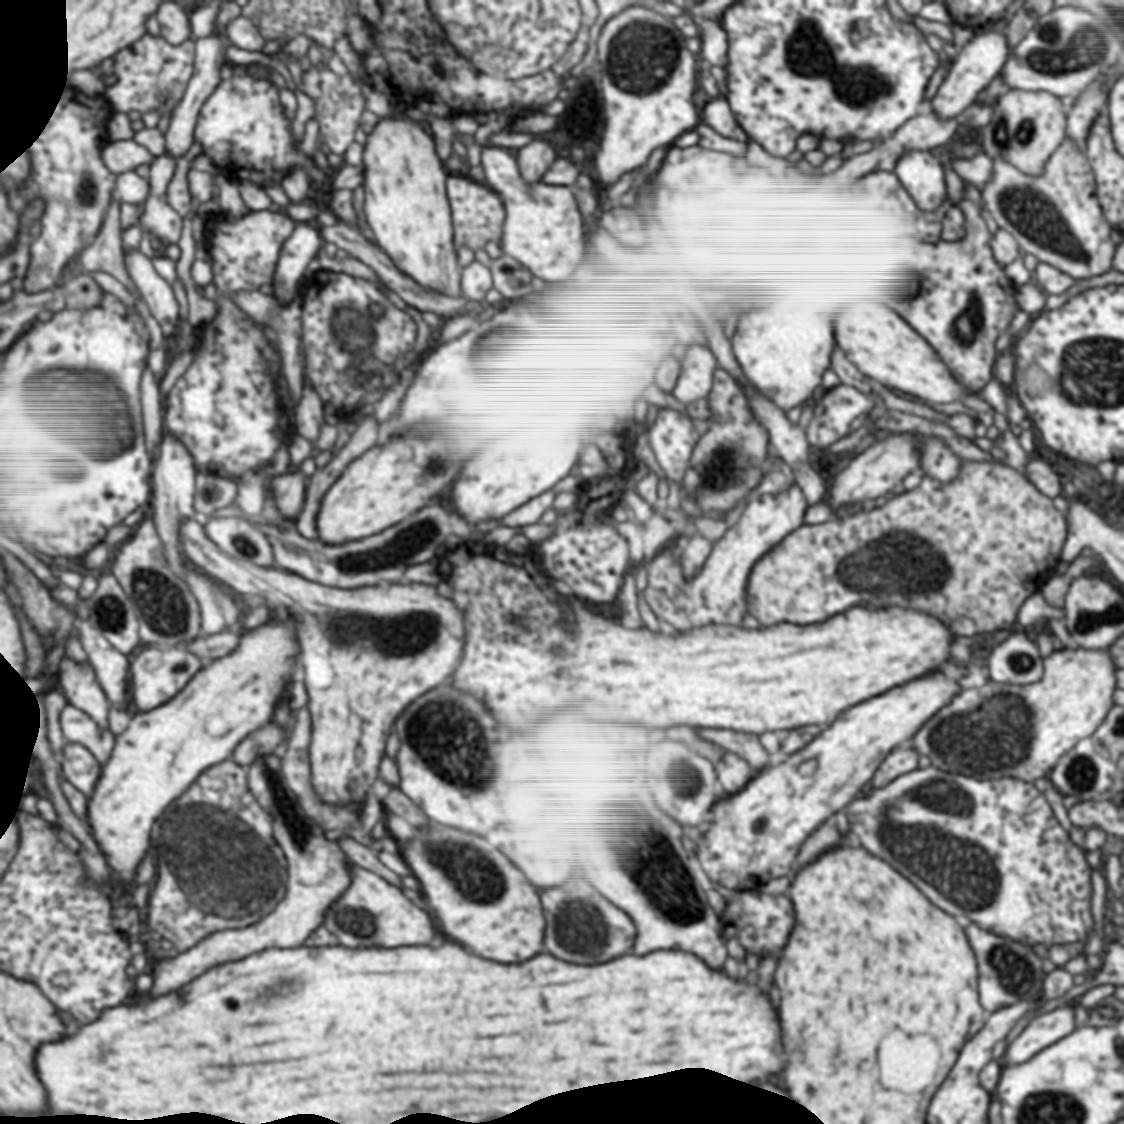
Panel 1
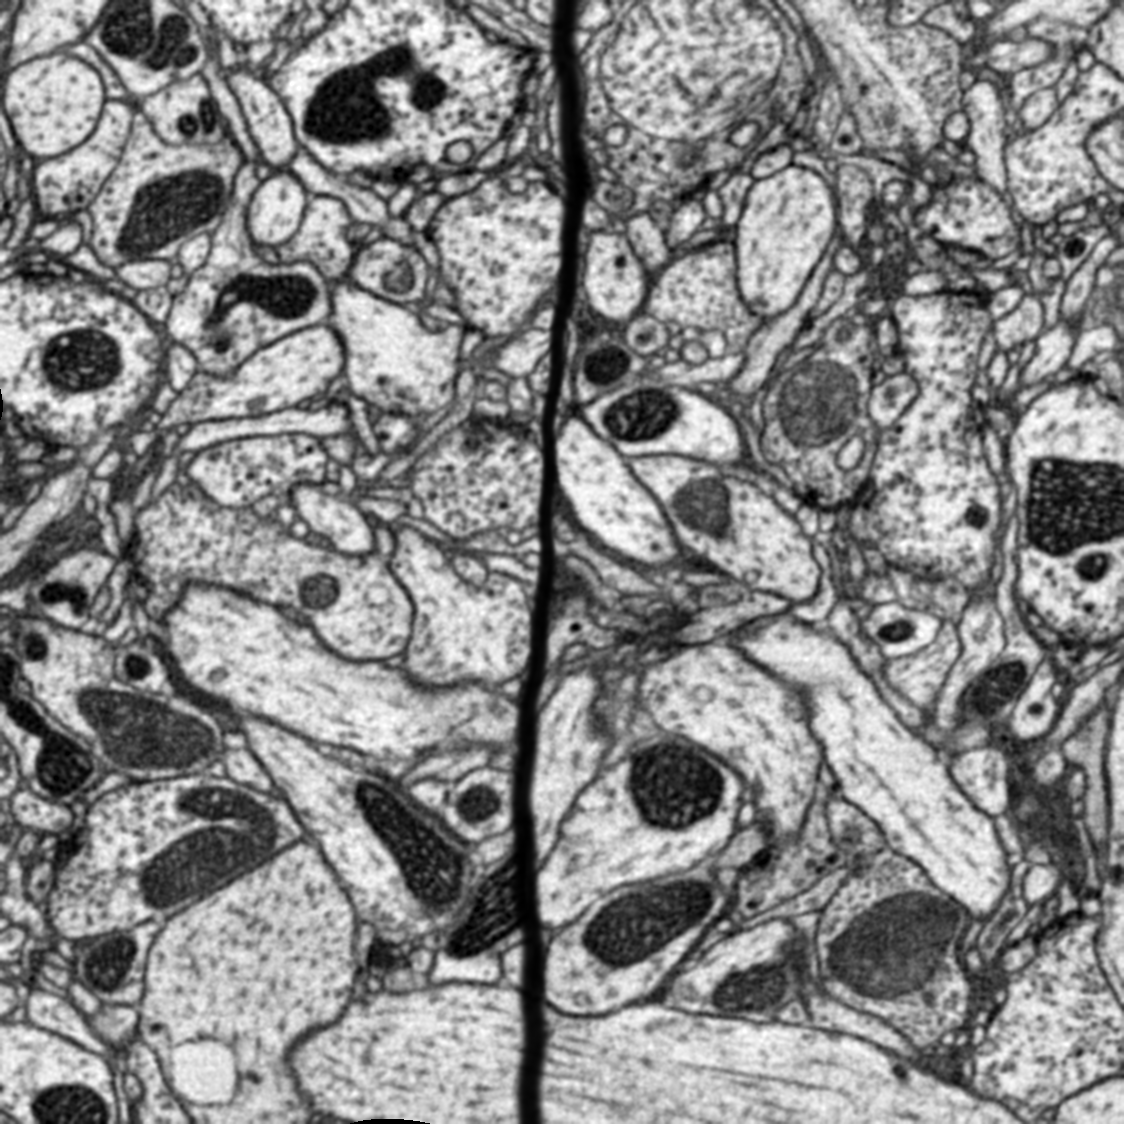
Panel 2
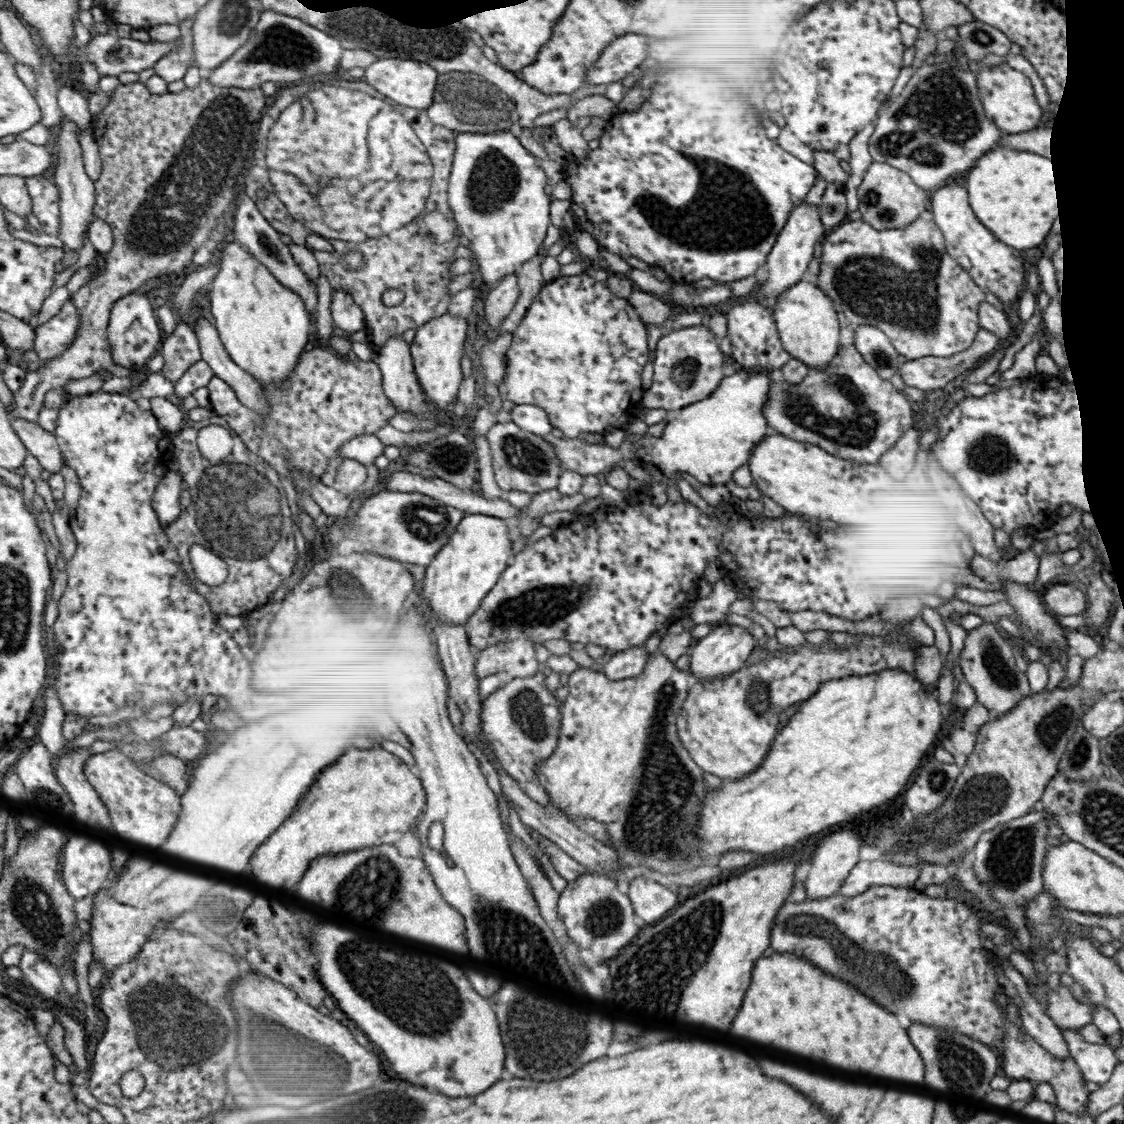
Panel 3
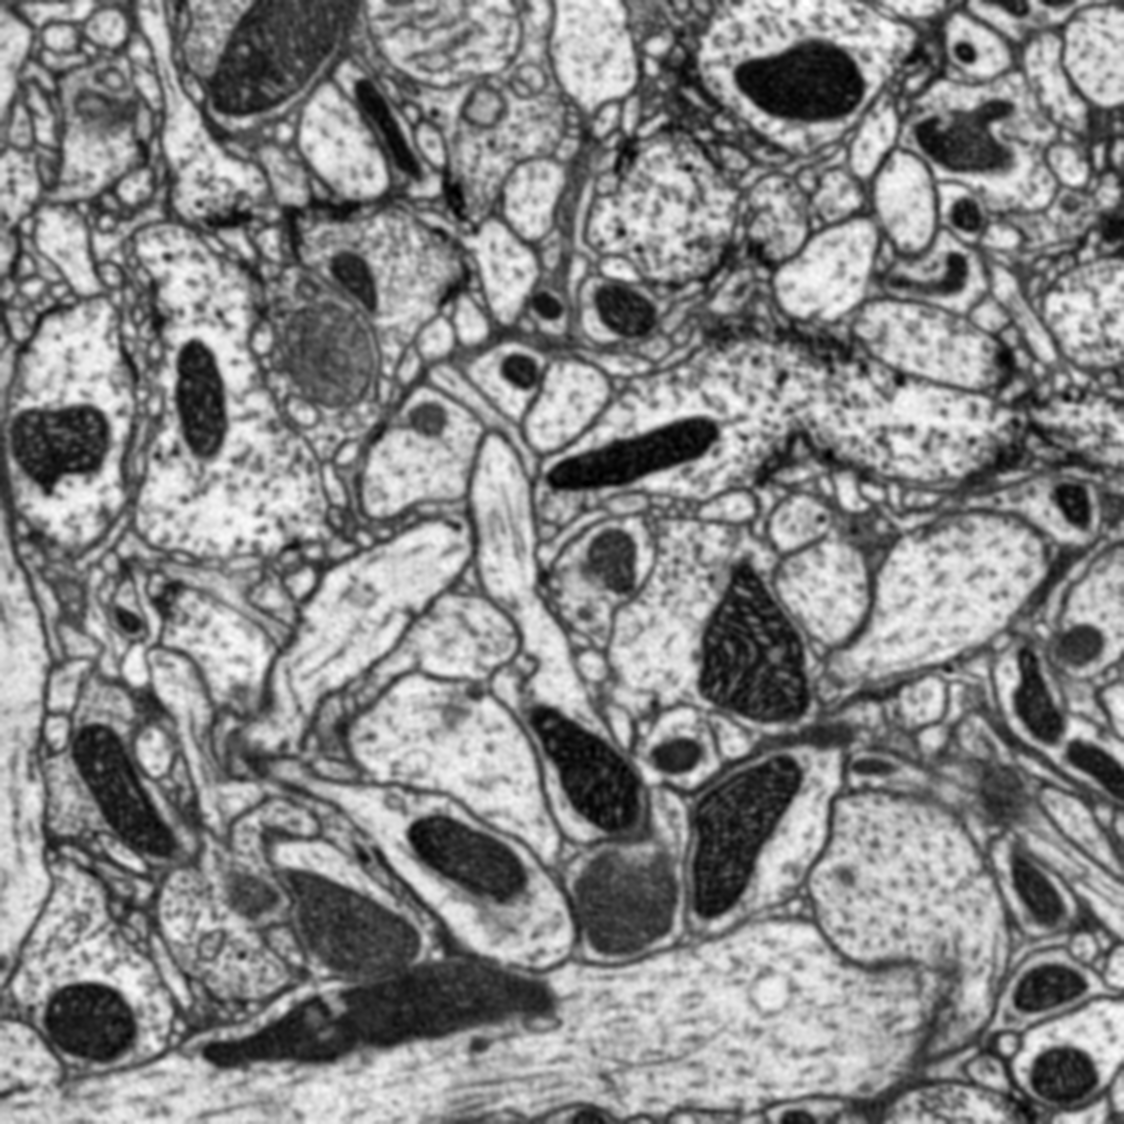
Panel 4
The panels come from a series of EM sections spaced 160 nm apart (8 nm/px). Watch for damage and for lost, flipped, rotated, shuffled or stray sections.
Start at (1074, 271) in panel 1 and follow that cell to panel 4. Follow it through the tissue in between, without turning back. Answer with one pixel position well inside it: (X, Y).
(982, 135)

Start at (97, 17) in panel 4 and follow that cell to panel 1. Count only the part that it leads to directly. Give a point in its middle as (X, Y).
(175, 27)

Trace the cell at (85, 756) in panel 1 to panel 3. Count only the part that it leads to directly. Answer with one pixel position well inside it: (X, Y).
(38, 971)

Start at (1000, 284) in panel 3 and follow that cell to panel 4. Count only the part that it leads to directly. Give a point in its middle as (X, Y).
(1040, 56)

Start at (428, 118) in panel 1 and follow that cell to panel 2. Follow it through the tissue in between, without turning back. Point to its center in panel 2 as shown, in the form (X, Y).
(730, 194)

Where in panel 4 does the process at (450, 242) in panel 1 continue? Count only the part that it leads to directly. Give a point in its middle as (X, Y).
(337, 143)

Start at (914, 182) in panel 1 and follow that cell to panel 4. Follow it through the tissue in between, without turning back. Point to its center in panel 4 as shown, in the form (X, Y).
(904, 202)

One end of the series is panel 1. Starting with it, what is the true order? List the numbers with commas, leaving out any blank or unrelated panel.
1, 2, 3, 4

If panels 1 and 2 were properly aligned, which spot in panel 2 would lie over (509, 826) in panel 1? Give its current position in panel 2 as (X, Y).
(596, 881)

